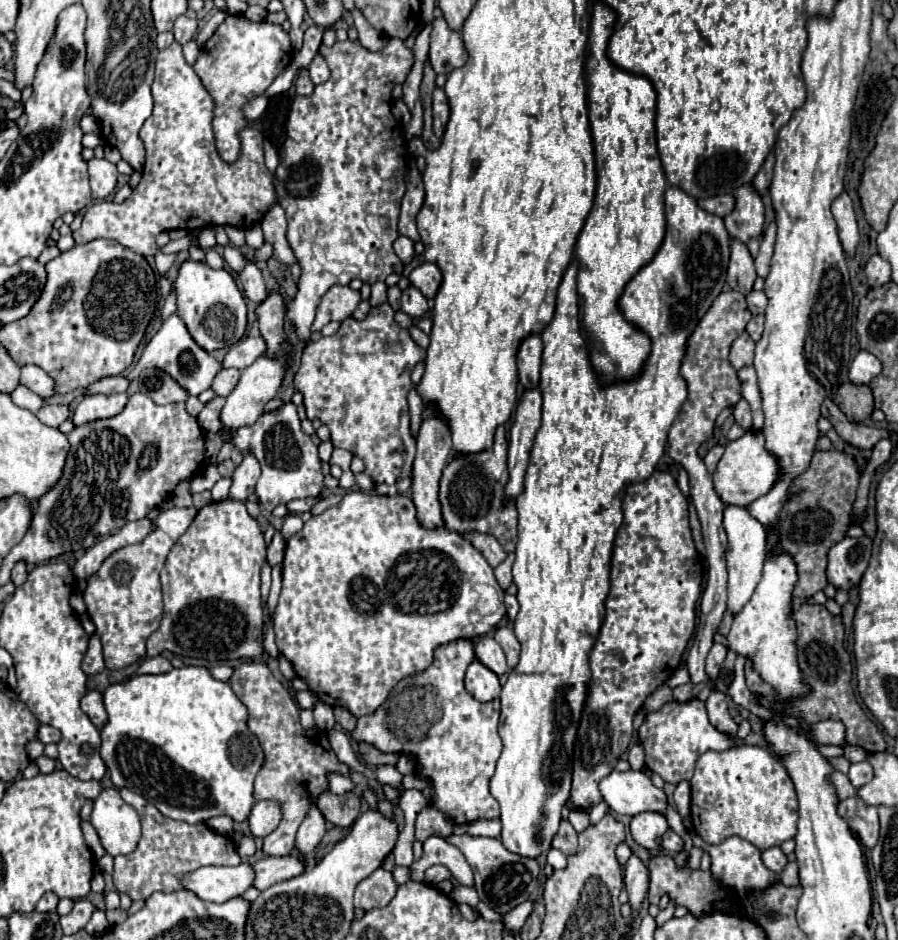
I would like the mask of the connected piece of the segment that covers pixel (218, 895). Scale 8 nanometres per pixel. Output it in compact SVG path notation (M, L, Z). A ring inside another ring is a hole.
M242 862L238 866L204 866L182 880L186 890L192 890L198 898L216 904L242 896L252 884L254 872L250 862Z

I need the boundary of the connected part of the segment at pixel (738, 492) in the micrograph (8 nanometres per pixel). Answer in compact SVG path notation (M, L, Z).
M748 430L742 438L726 444L726 452L720 458L714 476L714 488L724 504L748 506L756 498L764 496L778 480L778 464L772 454L764 450L764 436L758 430Z

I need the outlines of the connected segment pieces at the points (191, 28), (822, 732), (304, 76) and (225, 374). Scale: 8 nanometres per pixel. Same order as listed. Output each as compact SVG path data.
M178 16L176 22L174 22L174 38L178 44L186 44L188 40L192 40L198 32L198 20L190 20L186 16Z
M822 720L812 724L812 736L818 744L832 744L832 746L846 746L846 728L840 720Z
M304 68L304 70L300 70L300 74L298 74L298 78L296 78L296 92L300 94L300 96L310 96L312 92L314 92L314 84L312 84L312 80L310 80L310 76L308 76L308 70Z
M222 368L222 370L216 374L214 382L212 382L212 390L214 390L218 396L228 396L228 394L236 388L238 380L240 380L240 370L238 370L238 368Z

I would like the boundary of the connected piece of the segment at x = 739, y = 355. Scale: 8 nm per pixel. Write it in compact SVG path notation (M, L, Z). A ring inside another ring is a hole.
M744 332L734 340L730 348L730 364L736 370L740 370L744 366L750 366L752 358L754 358L754 340Z

